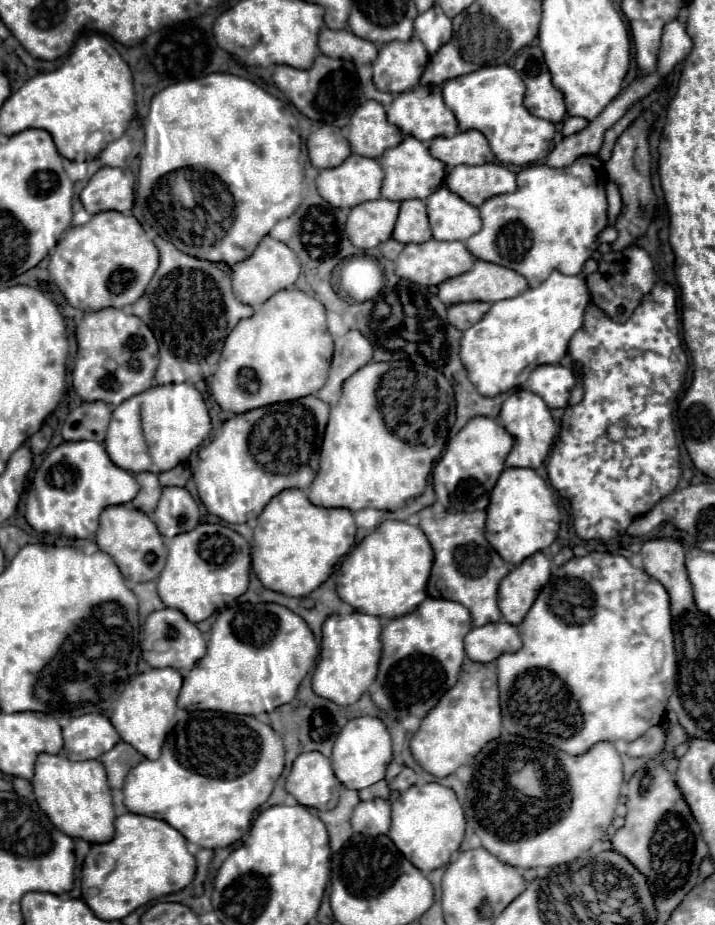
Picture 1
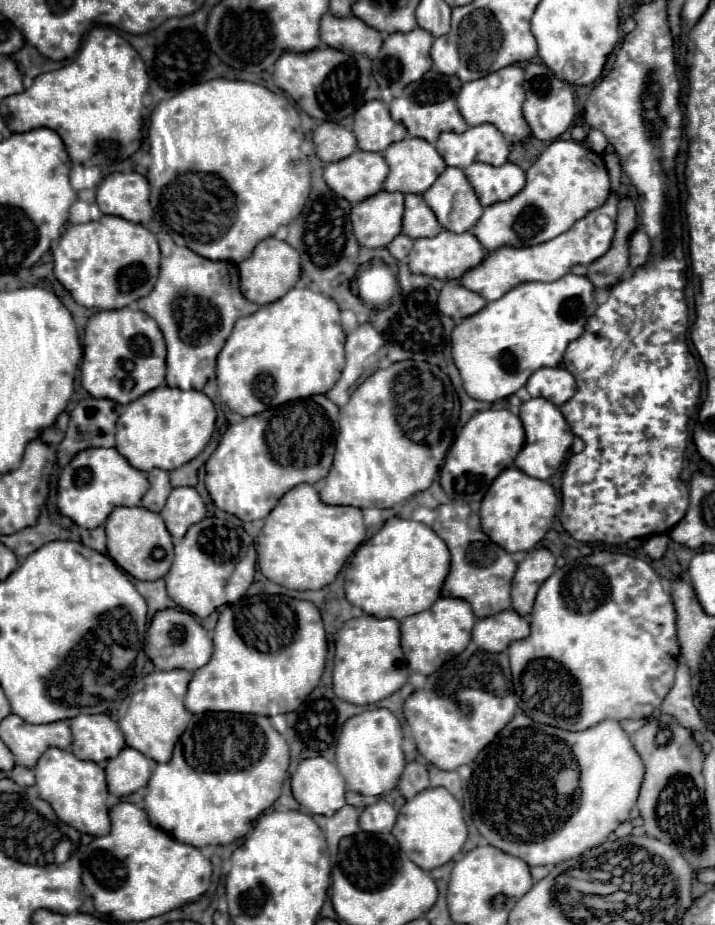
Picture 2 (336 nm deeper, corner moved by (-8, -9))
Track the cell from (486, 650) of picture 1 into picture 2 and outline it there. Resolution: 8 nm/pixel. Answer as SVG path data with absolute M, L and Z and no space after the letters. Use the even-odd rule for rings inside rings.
M503 611L493 617L479 619L473 627L473 643L489 653L505 651L513 641L529 635L529 623L515 611Z

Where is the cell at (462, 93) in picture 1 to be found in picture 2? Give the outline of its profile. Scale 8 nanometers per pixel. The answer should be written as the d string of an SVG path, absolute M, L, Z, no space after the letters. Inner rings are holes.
M509 65L505 69L499 69L495 73L481 77L477 81L463 83L461 93L457 97L457 107L459 107L459 113L463 115L463 119L467 121L467 125L483 125L483 123L497 125L497 129L501 129L505 141L509 141L509 145L517 145L517 143L525 143L531 137L529 125L525 125L525 119L521 113L523 101L525 101L523 69L517 65Z

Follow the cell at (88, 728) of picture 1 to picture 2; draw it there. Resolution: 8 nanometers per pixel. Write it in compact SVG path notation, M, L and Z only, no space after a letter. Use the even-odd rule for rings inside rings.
M109 715L73 717L69 727L73 733L71 753L77 759L101 763L117 757L117 753L125 747L123 733Z

